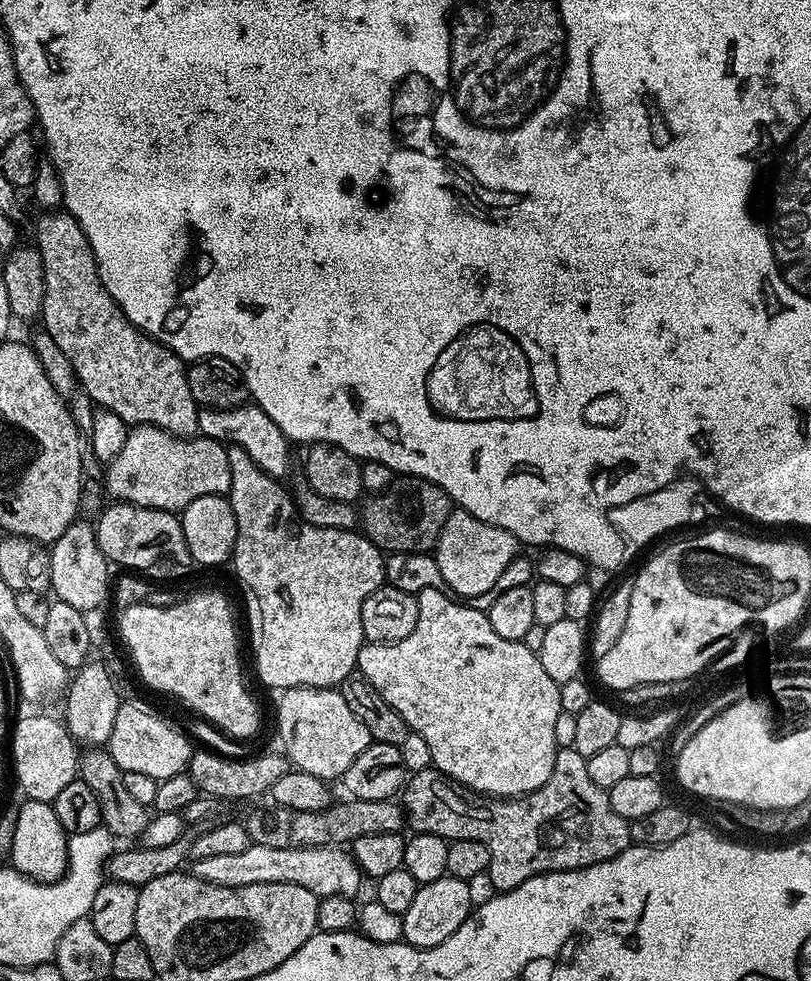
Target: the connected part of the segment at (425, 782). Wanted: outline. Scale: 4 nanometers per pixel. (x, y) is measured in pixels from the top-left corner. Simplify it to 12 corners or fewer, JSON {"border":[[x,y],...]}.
{"border":[[559,749],[550,778],[493,798],[433,767],[402,789],[413,833],[490,850],[497,893],[601,864],[629,821]]}

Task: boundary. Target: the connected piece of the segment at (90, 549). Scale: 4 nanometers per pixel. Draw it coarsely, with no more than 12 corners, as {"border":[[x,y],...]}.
{"border":[[91,523],[51,545],[51,591],[80,612],[110,596]]}

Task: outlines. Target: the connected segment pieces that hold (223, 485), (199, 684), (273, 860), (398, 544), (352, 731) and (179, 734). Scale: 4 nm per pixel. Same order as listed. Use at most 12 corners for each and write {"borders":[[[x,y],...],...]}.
{"borders":[[[149,424],[107,461],[113,501],[183,513],[227,497],[228,448]],[[220,592],[123,609],[156,692],[232,736],[260,728]],[[340,846],[192,860],[191,875],[237,888],[282,882],[355,897],[362,881]],[[400,476],[358,508],[381,552],[431,553],[454,505]],[[286,688],[276,724],[297,772],[332,782],[373,743],[336,688]],[[121,699],[106,751],[162,781],[194,745],[144,700]]]}

